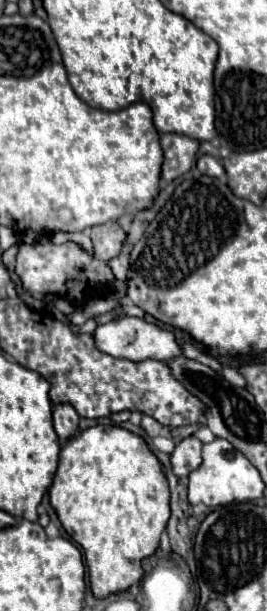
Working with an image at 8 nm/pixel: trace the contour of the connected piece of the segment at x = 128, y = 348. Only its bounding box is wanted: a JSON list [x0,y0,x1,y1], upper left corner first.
[93,316,183,362]

